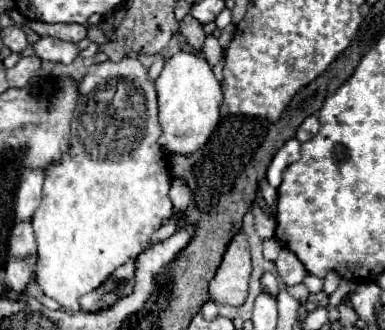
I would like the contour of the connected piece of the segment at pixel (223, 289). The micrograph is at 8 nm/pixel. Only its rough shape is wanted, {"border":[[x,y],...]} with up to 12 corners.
{"border":[[246,235],[228,245],[210,281],[216,303],[240,307],[252,273]]}

